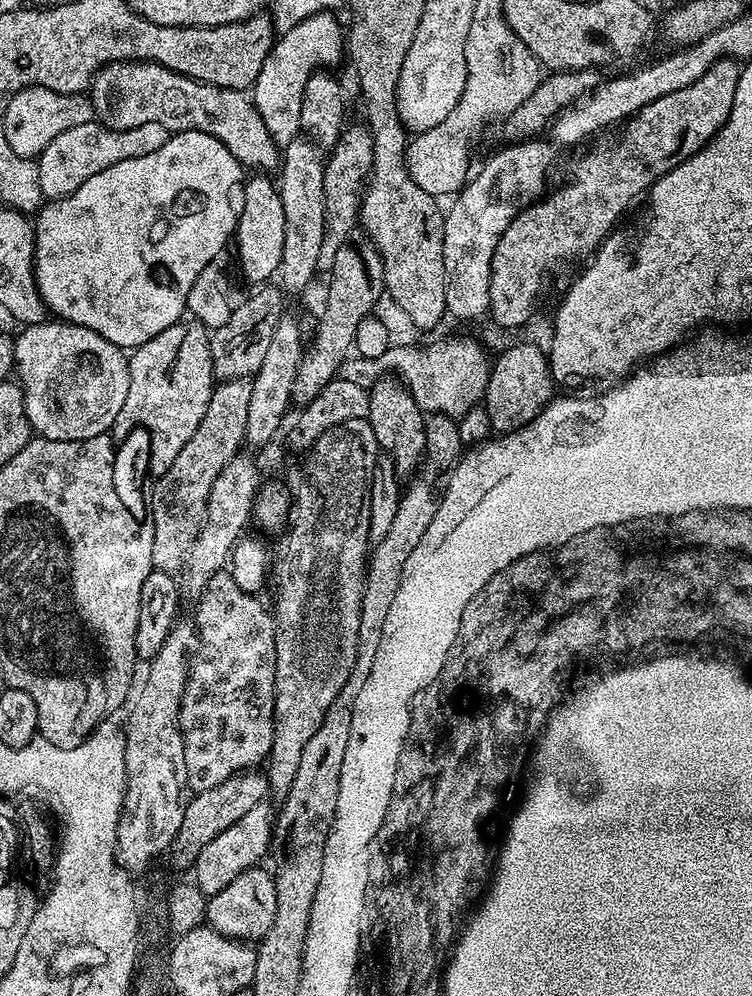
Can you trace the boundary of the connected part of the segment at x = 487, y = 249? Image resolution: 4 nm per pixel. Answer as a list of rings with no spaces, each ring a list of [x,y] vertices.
[[[530,138],[525,142],[514,142],[509,148],[496,152],[480,168],[480,173],[473,175],[464,187],[456,193],[452,204],[443,213],[444,241],[442,242],[442,259],[445,262],[446,308],[447,315],[456,320],[476,320],[487,313],[490,306],[490,274],[494,250],[498,238],[514,222],[520,209],[531,204],[533,200],[545,195],[548,184],[548,171],[556,160],[557,149],[551,143],[543,144],[543,139]]]

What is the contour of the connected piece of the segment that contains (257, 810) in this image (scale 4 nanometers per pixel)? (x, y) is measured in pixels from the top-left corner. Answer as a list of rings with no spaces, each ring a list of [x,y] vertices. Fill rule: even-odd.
[[[265,802],[254,806],[254,810],[249,810],[243,818],[238,818],[234,826],[226,826],[226,830],[222,830],[222,834],[218,834],[218,838],[213,838],[204,847],[202,854],[198,854],[194,865],[194,884],[207,897],[218,894],[218,890],[225,886],[230,886],[230,882],[234,882],[238,874],[242,874],[248,868],[257,867],[263,861],[260,859],[263,856],[265,859],[269,855],[274,827],[274,808],[271,808],[270,804]]]

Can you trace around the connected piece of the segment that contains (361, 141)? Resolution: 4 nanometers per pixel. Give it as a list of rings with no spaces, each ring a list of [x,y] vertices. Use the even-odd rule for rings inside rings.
[[[363,123],[345,127],[340,141],[330,149],[330,155],[324,161],[324,237],[322,238],[320,264],[331,265],[334,254],[342,242],[357,227],[360,219],[360,204],[372,170],[374,146],[372,135]]]

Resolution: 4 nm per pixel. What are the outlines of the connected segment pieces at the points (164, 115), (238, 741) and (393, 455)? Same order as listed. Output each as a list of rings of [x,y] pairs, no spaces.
[[[123,60],[101,67],[90,85],[90,99],[99,123],[106,128],[134,130],[134,126],[154,122],[166,126],[172,134],[201,132],[218,138],[245,169],[275,169],[281,163],[281,149],[270,138],[255,104],[243,91],[204,84],[161,64]]]
[[[221,570],[215,572],[208,580],[204,591],[198,597],[200,605],[196,608],[196,618],[194,617],[195,635],[198,643],[194,648],[194,655],[191,657],[188,666],[188,680],[185,682],[184,693],[181,694],[180,702],[180,732],[184,743],[184,757],[186,758],[186,778],[189,789],[193,793],[202,790],[210,790],[226,778],[230,778],[239,772],[246,772],[263,765],[267,761],[268,753],[272,750],[272,723],[274,722],[274,698],[276,697],[276,679],[274,678],[274,666],[276,665],[276,651],[274,650],[274,638],[276,637],[276,621],[273,613],[264,609],[264,604],[255,595],[242,590],[238,582],[234,582],[231,571]]]
[[[392,378],[377,379],[368,393],[368,421],[372,424],[374,438],[378,442],[381,453],[394,462],[397,477],[408,478],[420,467],[424,455],[424,437],[426,429],[425,413],[414,402],[404,384]]]

